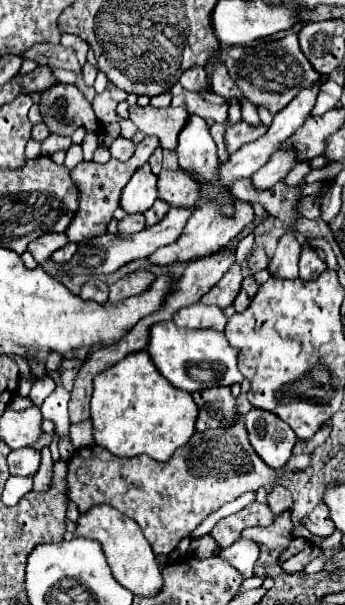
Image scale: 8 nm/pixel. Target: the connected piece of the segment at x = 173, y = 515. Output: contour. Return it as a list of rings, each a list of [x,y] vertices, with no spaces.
[[[237,421],[231,427],[219,427],[219,429],[211,431],[211,439],[209,439],[209,431],[193,433],[189,443],[185,443],[185,447],[181,447],[181,451],[175,451],[171,455],[171,459],[165,463],[157,463],[155,459],[149,459],[147,455],[139,455],[133,459],[117,459],[115,455],[109,455],[109,451],[105,451],[103,447],[97,447],[97,445],[77,449],[71,455],[71,459],[67,461],[65,495],[67,495],[67,499],[71,499],[77,505],[79,513],[87,513],[91,507],[101,505],[101,503],[115,507],[117,511],[125,513],[141,527],[145,539],[153,547],[155,555],[169,555],[179,545],[179,541],[183,537],[189,537],[189,533],[209,513],[217,511],[221,505],[237,499],[239,495],[243,495],[247,491],[257,491],[261,487],[269,487],[277,479],[279,479],[279,471],[273,471],[271,467],[265,467],[265,463],[261,463],[261,457],[249,445],[245,425],[241,421]]]

